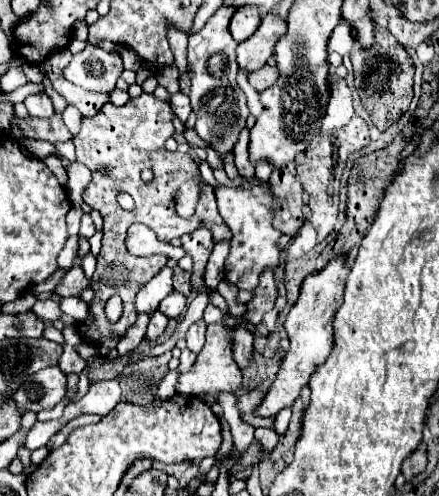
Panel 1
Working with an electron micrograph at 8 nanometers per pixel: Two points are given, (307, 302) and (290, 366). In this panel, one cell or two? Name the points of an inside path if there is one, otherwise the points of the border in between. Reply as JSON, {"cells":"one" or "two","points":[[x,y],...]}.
{"cells":"one","points":[[311,335]]}

